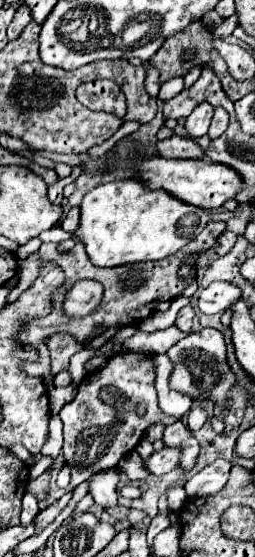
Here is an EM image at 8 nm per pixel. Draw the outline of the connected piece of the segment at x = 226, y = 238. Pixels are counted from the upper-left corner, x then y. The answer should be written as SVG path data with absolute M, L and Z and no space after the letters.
M224 231L224 233L218 237L218 247L216 247L216 253L218 253L218 255L226 255L226 253L234 247L234 243L236 243L236 235L234 235L234 233Z

